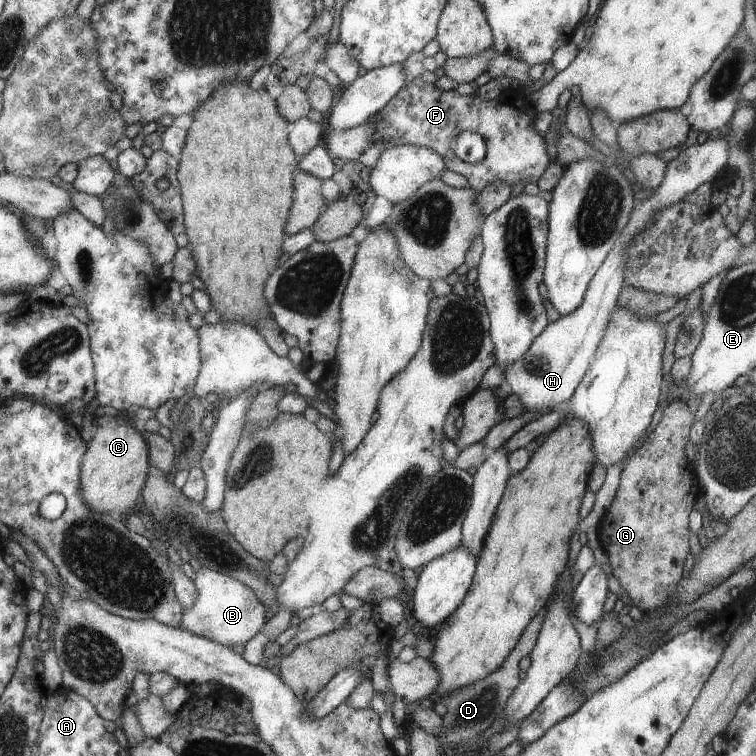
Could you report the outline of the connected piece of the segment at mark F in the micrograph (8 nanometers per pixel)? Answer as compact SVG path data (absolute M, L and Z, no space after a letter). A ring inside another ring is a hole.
M419 77L403 86L389 102L371 117L375 132L371 136L373 145L383 142L385 149L394 145L417 145L433 150L444 160L445 169L465 178L467 187L479 192L495 180L507 186L521 181L536 184L551 162L545 152L543 136L533 130L533 114L527 108L525 95L519 89L503 89L493 100L480 100L476 95L459 96L453 90L439 91L434 84L425 84ZM471 130L483 138L485 156L474 164L461 162L453 148L459 132Z

